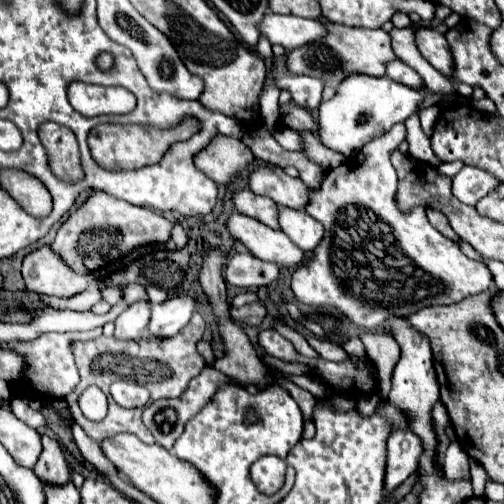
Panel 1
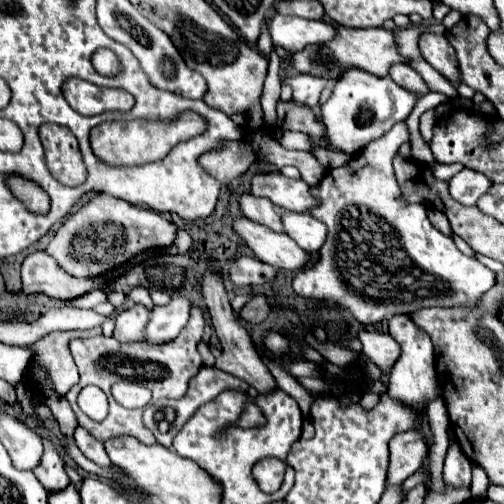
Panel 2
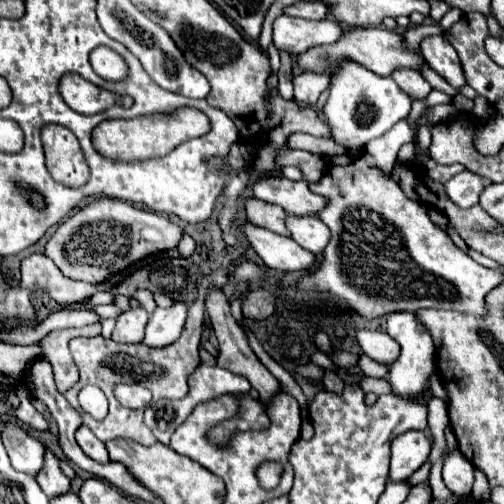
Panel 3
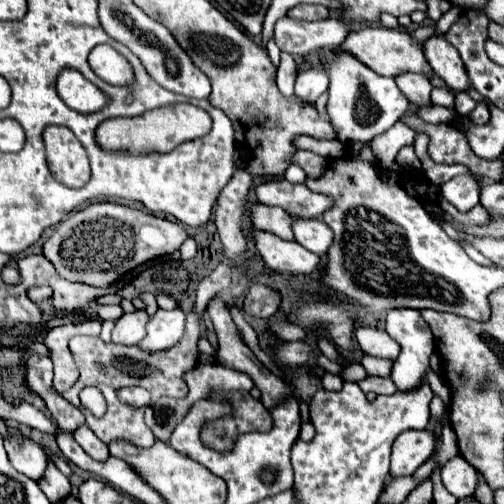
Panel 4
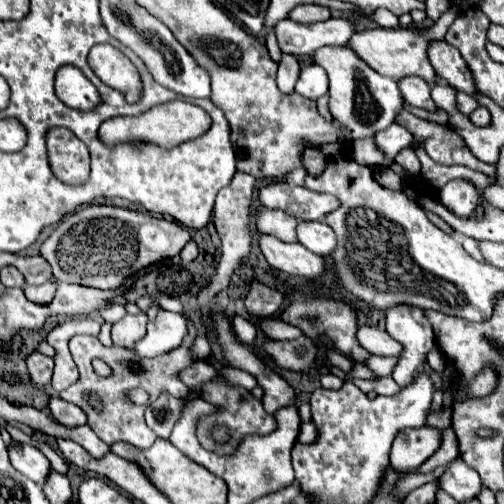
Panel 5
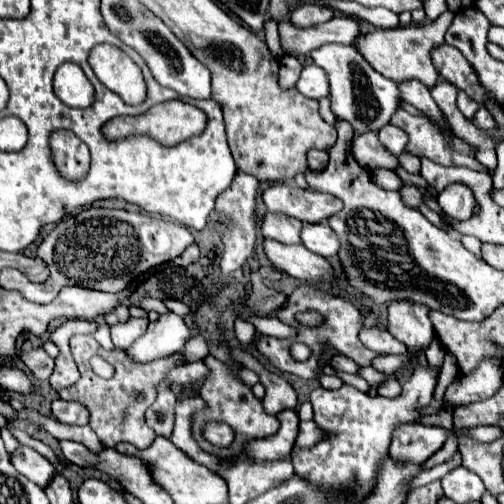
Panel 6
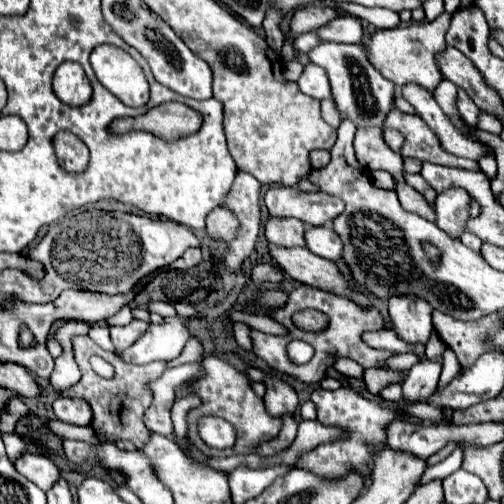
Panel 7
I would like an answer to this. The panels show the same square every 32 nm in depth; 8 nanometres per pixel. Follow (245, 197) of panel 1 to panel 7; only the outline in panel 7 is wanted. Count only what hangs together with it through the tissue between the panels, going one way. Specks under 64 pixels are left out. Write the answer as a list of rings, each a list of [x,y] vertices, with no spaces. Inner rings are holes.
[[[270,218],[266,222],[266,238],[270,244],[276,244],[280,248],[294,248],[304,246],[304,222],[294,218]]]

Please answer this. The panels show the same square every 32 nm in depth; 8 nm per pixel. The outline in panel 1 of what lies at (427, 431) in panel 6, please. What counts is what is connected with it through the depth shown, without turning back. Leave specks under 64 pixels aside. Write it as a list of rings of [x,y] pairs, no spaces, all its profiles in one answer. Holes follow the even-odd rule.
[[[394,430],[388,438],[388,466],[386,466],[386,492],[398,488],[410,474],[416,472],[416,464],[420,462],[420,438],[412,430]]]

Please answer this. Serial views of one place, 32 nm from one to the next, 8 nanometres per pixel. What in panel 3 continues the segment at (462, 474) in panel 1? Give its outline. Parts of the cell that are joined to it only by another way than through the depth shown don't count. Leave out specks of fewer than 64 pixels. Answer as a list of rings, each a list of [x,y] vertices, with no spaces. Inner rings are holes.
[[[456,448],[444,460],[442,478],[452,494],[470,496],[474,484],[474,466]]]

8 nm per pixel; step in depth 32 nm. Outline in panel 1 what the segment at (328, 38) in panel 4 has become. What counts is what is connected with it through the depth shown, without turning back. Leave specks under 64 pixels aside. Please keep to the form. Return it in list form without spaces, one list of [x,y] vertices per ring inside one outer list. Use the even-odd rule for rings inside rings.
[[[266,14],[260,22],[260,32],[268,36],[272,44],[280,44],[286,52],[308,42],[322,40],[328,34],[322,20],[306,20],[284,14]]]

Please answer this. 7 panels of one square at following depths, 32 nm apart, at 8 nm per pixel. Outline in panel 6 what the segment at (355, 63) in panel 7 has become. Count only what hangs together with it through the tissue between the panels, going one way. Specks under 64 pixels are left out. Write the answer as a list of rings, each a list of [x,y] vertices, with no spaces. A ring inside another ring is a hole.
[[[324,44],[318,50],[312,50],[312,60],[326,70],[330,80],[330,100],[332,110],[340,120],[350,122],[356,132],[380,130],[388,124],[390,116],[398,110],[398,86],[376,72],[360,54],[356,46],[346,44]]]

